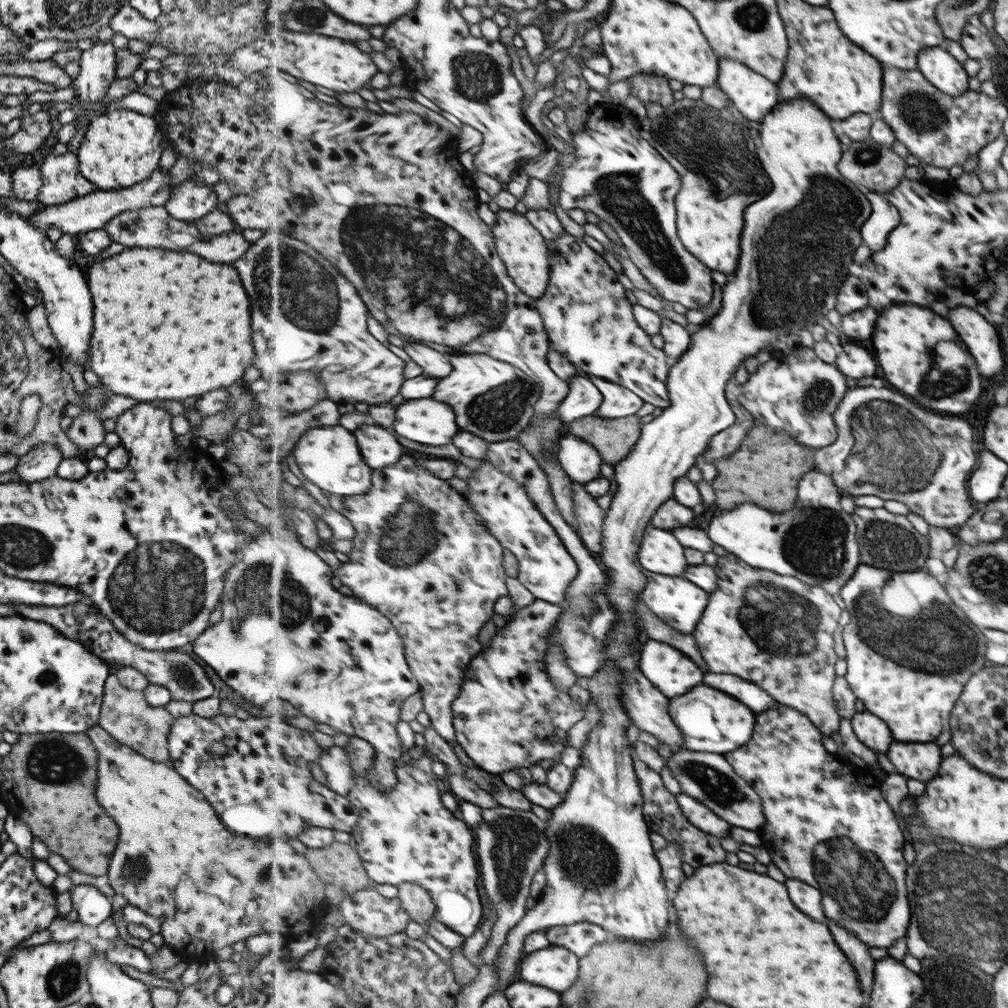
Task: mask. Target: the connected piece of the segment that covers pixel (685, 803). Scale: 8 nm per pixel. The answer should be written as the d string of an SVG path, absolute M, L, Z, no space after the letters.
M685 793L678 794L676 797L679 806L681 806L681 810L683 810L687 819L695 826L715 836L723 837L730 835L730 830L733 827L732 824L729 824L729 822L723 818L719 818L719 816L717 816L713 810L709 810L705 804L702 804L699 800L696 800L696 798Z

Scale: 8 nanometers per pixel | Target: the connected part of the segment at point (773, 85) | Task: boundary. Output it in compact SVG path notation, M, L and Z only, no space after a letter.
M720 58L719 64L717 85L749 120L761 120L779 104L779 83L732 58Z

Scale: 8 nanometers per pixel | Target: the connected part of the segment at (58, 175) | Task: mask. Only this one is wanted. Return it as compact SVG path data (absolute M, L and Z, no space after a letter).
M48 151L39 159L38 169L42 183L36 201L42 205L62 205L96 190L94 184L81 176L77 157L71 151L57 155Z

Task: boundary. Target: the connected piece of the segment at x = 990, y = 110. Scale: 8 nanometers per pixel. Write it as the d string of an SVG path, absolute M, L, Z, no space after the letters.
M887 65L884 68L884 76L883 102L880 111L882 118L895 131L898 140L903 142L909 152L919 160L921 166L931 165L949 169L953 165L962 165L970 155L976 154L1002 132L1005 106L986 93L968 90L959 96L949 96L935 88L935 85L918 69L905 71Z

